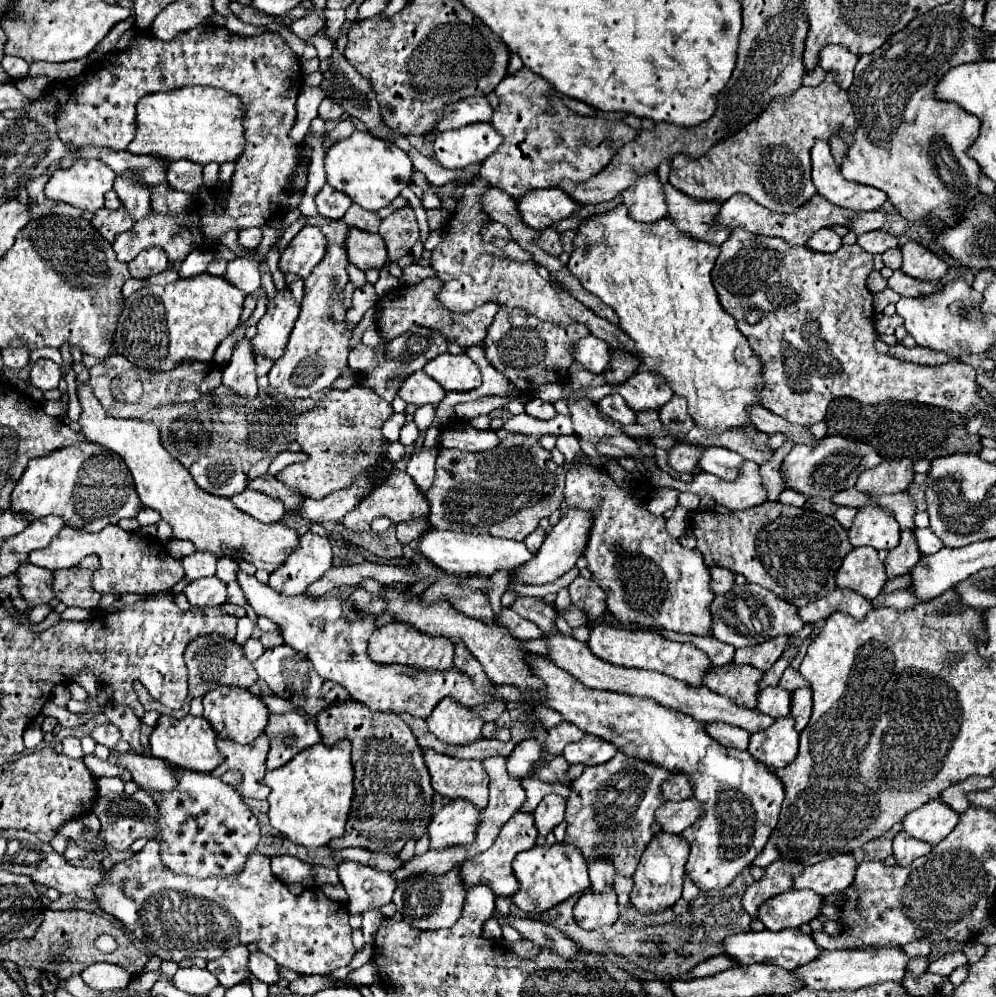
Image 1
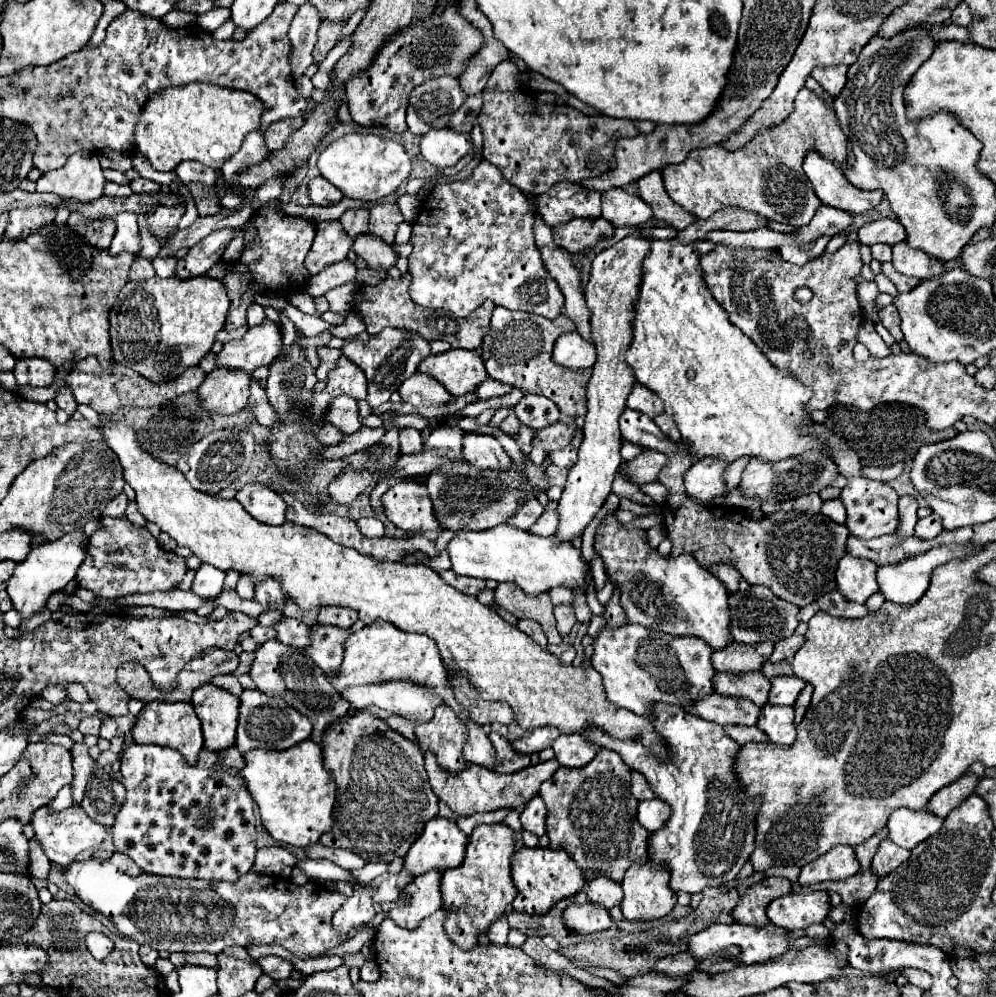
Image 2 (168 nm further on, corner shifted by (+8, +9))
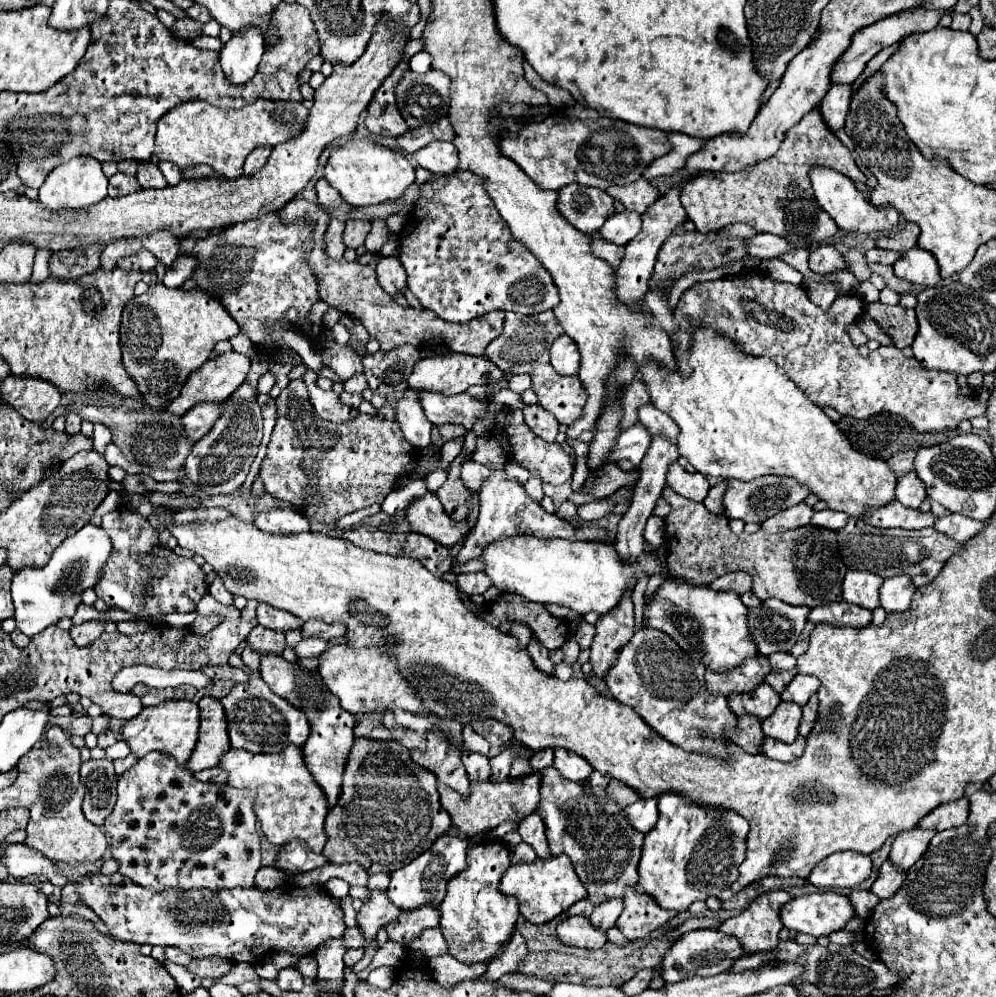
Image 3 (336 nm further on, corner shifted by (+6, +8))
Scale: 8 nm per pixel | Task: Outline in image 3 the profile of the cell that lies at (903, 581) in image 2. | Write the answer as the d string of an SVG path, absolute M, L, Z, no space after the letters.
M890 577L884 581L884 585L880 587L880 601L882 601L882 607L888 611L888 613L902 613L908 609L910 605L910 599L914 595L914 585L912 585L912 579L910 577Z

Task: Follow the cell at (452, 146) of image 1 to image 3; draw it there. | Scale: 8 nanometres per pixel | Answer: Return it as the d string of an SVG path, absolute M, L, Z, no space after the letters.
M432 141L432 145L416 151L414 161L418 167L424 167L436 175L450 175L458 169L456 147L446 141Z

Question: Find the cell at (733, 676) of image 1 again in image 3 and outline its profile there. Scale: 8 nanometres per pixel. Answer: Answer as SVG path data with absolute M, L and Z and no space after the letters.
M768 683L758 685L758 689L754 689L752 693L728 697L728 707L732 709L734 715L752 713L760 721L768 719L778 707L778 703L780 703L780 695Z

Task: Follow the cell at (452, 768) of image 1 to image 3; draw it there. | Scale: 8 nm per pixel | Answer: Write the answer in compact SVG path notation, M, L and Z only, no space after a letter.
M530 773L526 777L518 779L506 779L502 783L482 781L470 785L470 797L468 801L462 801L454 789L448 789L446 785L438 785L442 807L450 813L452 823L466 835L474 837L478 833L484 833L488 829L498 827L502 821L522 821L528 813L536 811L540 801L540 777L538 773Z

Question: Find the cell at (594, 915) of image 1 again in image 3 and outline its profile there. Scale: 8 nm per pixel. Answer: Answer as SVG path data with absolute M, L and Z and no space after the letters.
M568 917L558 925L558 937L564 945L584 947L590 951L600 949L606 943L606 933L594 929L588 917Z

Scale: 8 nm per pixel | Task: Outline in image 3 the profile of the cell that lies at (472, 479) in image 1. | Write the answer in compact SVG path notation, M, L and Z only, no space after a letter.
M454 465L448 469L448 479L446 483L436 491L436 497L440 499L440 503L444 505L444 511L456 519L462 521L468 517L470 511L470 503L468 503L468 495L470 491L466 489L464 481L454 473Z

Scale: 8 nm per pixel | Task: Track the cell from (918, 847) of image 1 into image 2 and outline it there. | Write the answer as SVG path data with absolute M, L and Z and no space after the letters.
M886 838L880 842L880 848L872 860L872 870L876 876L886 876L888 872L898 868L908 858L910 858L910 850L898 848L896 844L892 844L890 838Z

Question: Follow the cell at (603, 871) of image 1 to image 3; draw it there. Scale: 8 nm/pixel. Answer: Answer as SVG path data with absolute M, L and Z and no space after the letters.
M612 899L612 901L606 901L602 905L596 905L590 921L596 929L608 931L610 927L616 925L616 919L620 913L622 913L622 899Z

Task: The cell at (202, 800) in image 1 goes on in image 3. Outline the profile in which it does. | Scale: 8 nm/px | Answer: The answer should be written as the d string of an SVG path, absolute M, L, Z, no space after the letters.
M148 753L142 757L132 769L128 769L124 775L118 779L118 801L112 809L112 813L104 821L104 831L110 839L110 851L112 857L120 863L118 873L130 877L136 885L144 885L146 889L152 891L188 891L188 889L234 889L234 887L244 887L250 889L254 885L254 875L260 869L260 837L256 831L256 815L252 813L252 801L254 793L252 789L234 789L230 785L216 785L216 783L202 783L196 781L194 775L186 769L180 767L172 757L164 753Z

